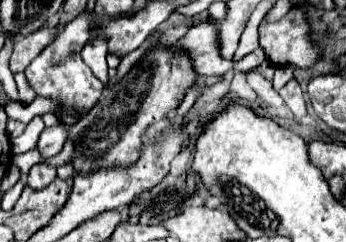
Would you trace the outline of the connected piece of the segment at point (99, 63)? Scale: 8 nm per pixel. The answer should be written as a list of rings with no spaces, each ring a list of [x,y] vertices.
[[[101,35],[93,37],[93,39],[83,47],[83,51],[81,51],[81,57],[83,57],[85,65],[91,67],[93,75],[95,75],[103,85],[107,85],[107,79],[109,79],[109,75],[107,75],[107,69],[109,69],[109,67],[107,67],[105,55],[107,55],[107,39],[101,37]]]

